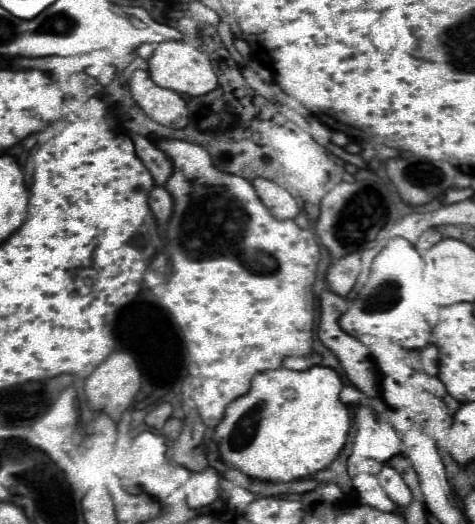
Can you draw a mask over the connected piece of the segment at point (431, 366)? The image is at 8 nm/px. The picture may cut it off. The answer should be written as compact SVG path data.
M427 345L421 349L421 363L423 363L423 371L427 375L437 375L437 347L435 345Z

